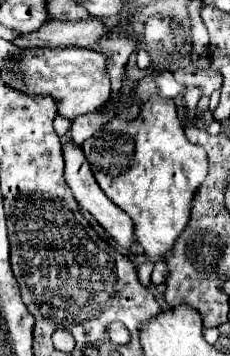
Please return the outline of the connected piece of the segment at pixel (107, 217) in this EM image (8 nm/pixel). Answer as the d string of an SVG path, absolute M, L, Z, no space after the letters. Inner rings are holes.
M73 143L65 145L65 147L63 147L63 157L65 157L65 179L67 179L67 185L71 187L71 191L73 191L75 199L77 199L77 203L79 203L83 209L87 209L87 211L97 219L97 223L99 223L121 247L125 247L125 249L129 251L131 245L137 243L137 237L133 235L133 221L129 219L129 215L125 215L117 205L113 205L113 203L107 199L107 195L101 191L101 187L99 187L97 181L93 179L91 167L89 167L89 163L87 163L87 159L85 159L85 155L83 155L83 151L81 151L79 145L73 145Z

